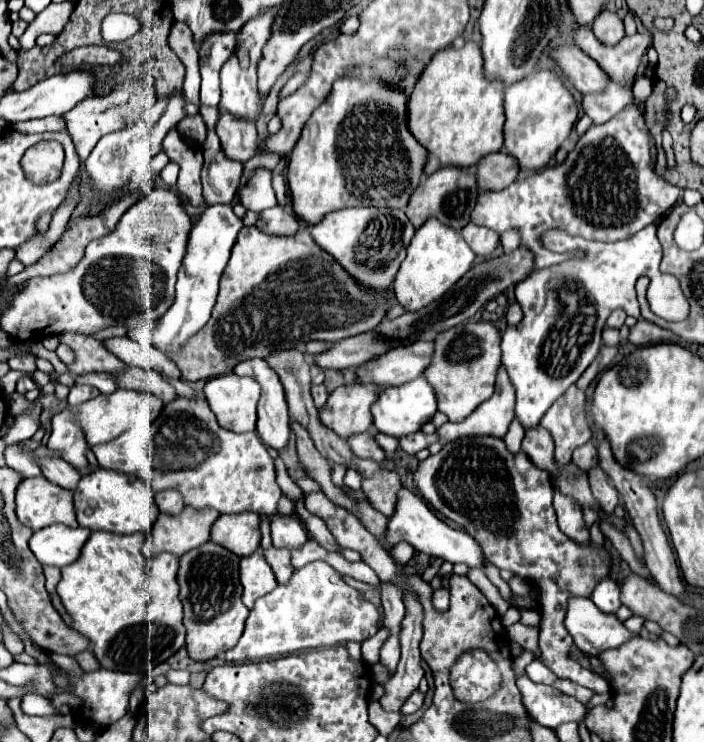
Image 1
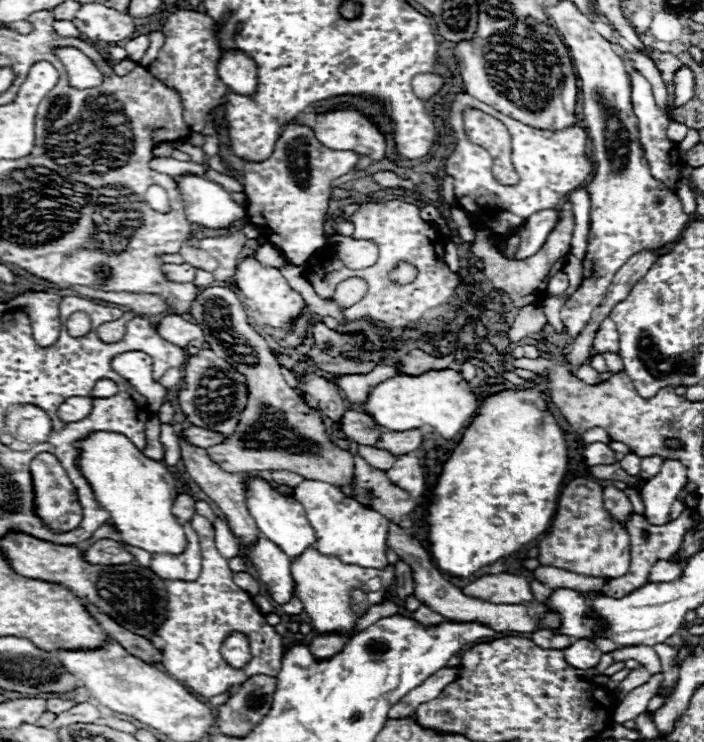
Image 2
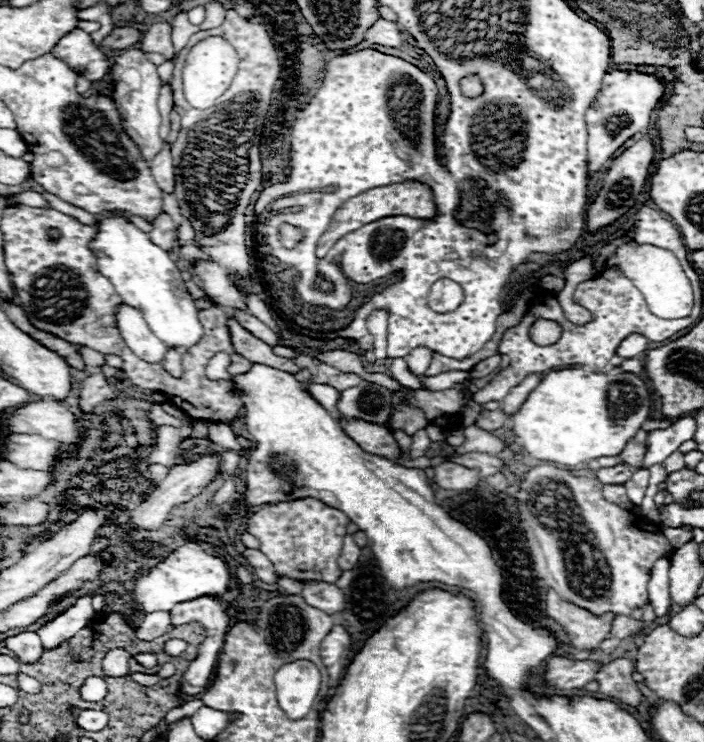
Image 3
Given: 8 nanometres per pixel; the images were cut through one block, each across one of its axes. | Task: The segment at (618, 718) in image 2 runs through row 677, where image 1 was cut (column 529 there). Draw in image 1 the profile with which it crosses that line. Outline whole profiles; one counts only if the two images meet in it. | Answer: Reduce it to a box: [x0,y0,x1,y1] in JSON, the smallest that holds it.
[512,650,532,678]

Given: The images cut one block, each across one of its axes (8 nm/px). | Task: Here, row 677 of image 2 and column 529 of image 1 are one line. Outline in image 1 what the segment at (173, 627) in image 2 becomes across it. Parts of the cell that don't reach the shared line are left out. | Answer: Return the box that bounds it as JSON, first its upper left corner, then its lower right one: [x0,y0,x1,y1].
[472,106,682,270]

